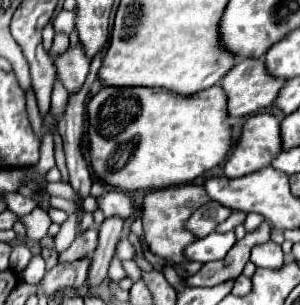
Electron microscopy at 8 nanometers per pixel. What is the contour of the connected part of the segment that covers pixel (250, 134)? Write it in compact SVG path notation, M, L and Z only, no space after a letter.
M272 113L248 117L242 137L224 165L224 175L234 179L268 167L282 153L280 119Z

